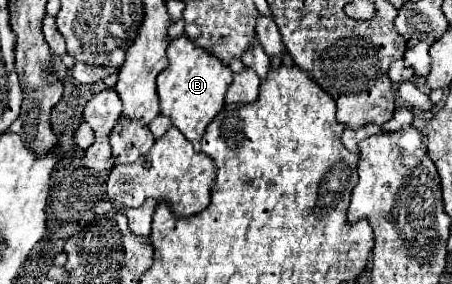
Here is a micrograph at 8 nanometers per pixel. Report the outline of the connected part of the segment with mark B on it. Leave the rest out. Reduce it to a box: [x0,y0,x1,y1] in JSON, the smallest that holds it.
[157,35,233,151]

